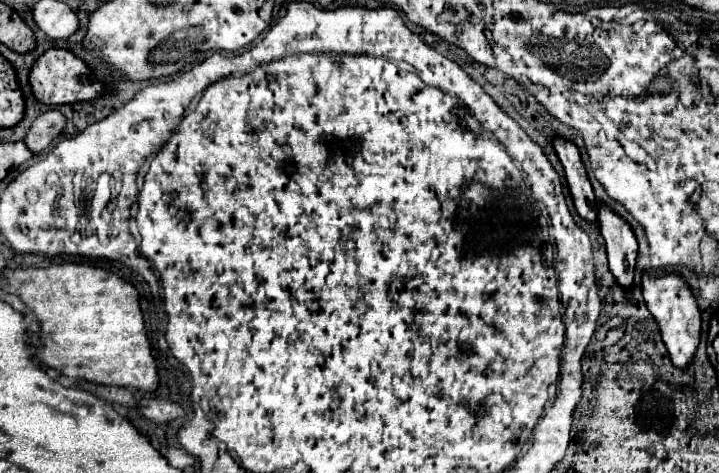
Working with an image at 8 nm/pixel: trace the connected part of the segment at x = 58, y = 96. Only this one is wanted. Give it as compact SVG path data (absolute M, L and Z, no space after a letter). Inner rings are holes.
M56 47L48 49L42 57L38 57L38 61L32 65L28 81L30 81L34 97L46 105L64 105L64 103L88 101L88 99L94 99L94 97L104 93L104 87L100 83L94 83L88 79L88 67L84 65L84 61L74 57L70 51L56 49Z

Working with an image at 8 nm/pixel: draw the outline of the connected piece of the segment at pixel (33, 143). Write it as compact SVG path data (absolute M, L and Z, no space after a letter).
M48 109L34 119L30 131L24 137L24 143L28 149L32 149L32 153L42 153L62 133L64 125L66 117L58 109Z

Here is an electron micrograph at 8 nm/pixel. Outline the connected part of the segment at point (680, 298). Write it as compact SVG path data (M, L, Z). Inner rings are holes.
M644 273L642 275L642 295L644 295L646 307L650 309L650 313L660 325L662 341L670 353L672 363L676 367L686 367L690 359L694 357L696 347L700 343L700 309L698 309L692 289L686 285L682 275L650 277L648 273Z

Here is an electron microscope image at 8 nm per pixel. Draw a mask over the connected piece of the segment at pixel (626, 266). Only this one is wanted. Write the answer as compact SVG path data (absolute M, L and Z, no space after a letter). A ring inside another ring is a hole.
M606 203L598 205L598 223L600 223L600 233L606 241L606 253L612 275L620 285L632 287L636 251L638 251L632 227Z

